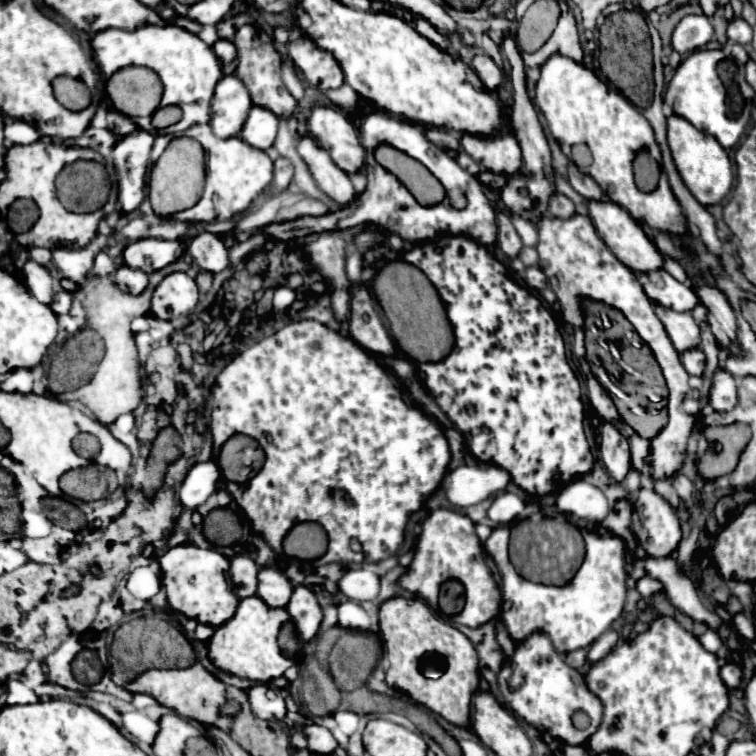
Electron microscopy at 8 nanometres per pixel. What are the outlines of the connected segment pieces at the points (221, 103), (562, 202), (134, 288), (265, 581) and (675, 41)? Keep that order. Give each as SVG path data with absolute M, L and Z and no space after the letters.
M224 75L216 85L210 107L212 131L222 139L236 137L242 131L242 125L252 107L254 103L250 103L246 85L236 75Z
M554 193L550 203L548 203L548 215L552 217L560 217L560 219L568 219L572 217L576 211L574 211L574 203L562 195L562 193Z
M122 265L114 273L114 281L124 291L128 291L130 295L140 295L146 289L146 285L148 285L148 275L144 271L138 271L138 269L132 269L132 267Z
M262 567L258 573L258 597L270 607L286 607L292 595L292 583L288 577L272 567Z
M686 15L672 35L672 47L680 55L704 49L706 43L714 37L712 23L706 15Z

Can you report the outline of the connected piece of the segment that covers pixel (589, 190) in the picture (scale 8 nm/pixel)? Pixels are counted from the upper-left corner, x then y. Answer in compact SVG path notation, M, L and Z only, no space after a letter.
M574 163L568 165L568 181L584 199L602 199L604 197L598 183L592 177L580 173L580 169Z

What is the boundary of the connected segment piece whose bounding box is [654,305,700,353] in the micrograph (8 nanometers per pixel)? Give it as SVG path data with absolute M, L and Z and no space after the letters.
M654 305L654 313L662 321L666 333L678 353L684 353L686 349L700 345L700 327L692 319L690 313L676 313L662 305Z

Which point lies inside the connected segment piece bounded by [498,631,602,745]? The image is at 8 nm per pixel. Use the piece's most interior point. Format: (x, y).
(536, 684)

